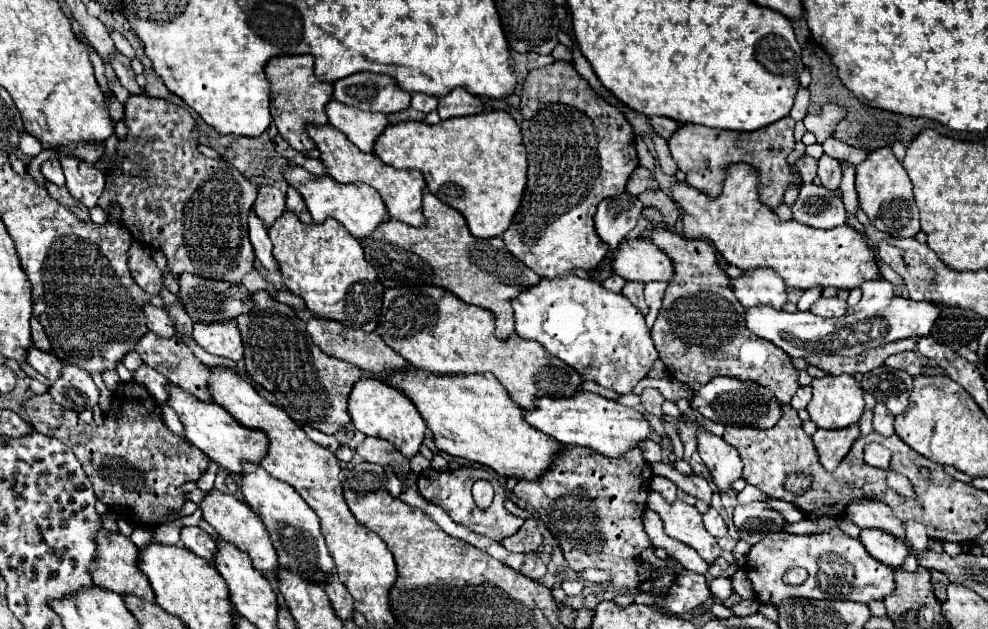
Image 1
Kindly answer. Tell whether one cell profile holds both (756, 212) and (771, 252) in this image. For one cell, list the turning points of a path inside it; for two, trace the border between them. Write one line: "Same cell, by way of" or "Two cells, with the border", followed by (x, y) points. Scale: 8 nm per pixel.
Same cell, by way of (770, 232)

